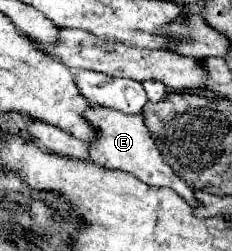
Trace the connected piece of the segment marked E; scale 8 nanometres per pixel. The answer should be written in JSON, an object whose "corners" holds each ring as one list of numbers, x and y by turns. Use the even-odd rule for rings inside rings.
{"corners":[[96,105,96,107,88,107,82,113,82,117,96,131,96,141,92,141,90,147,88,147,92,163,96,163,96,165,100,165,104,169,128,171,128,173,140,177,148,185,170,187,178,195,182,195,186,199,186,203,190,203,192,207,196,205,194,189,188,189,188,185,184,185,184,181,180,181,176,177,176,173,172,171,172,167,168,163,164,163,164,159,160,157,158,147,154,145,148,129,146,129,146,125,142,121,142,115,126,115,126,113,120,113,116,109]]}

